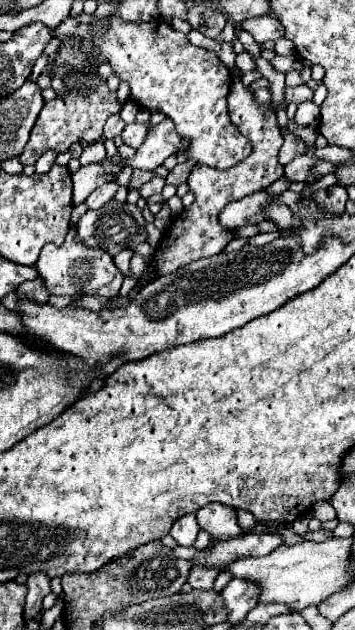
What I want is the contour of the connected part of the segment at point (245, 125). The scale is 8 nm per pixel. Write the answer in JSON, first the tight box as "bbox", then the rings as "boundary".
{"bbox":[151,80,283,274],"boundary":[[[233,80],[227,100],[229,100],[229,116],[233,124],[241,130],[241,134],[249,138],[253,152],[241,164],[235,164],[229,170],[217,170],[217,168],[200,164],[194,166],[187,184],[191,192],[195,194],[195,202],[189,208],[185,208],[183,214],[173,222],[173,226],[169,228],[169,232],[165,234],[161,242],[161,250],[155,252],[151,264],[157,274],[169,274],[187,266],[189,262],[219,254],[227,246],[227,242],[233,238],[231,230],[229,232],[223,230],[217,222],[217,214],[221,212],[221,208],[261,188],[269,188],[275,180],[283,176],[283,166],[277,160],[279,150],[283,146],[283,134],[277,124],[275,110],[257,104],[253,100],[251,90],[243,86],[239,80]]]}

